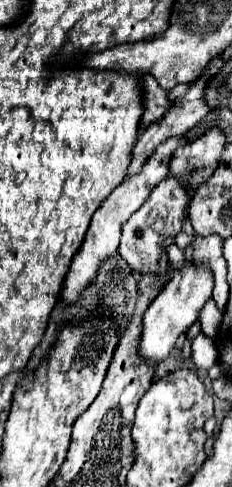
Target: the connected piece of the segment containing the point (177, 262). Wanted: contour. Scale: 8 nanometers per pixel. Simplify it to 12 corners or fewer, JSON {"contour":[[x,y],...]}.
{"contour":[[176,244],[166,253],[173,270],[186,263],[184,252]]}

